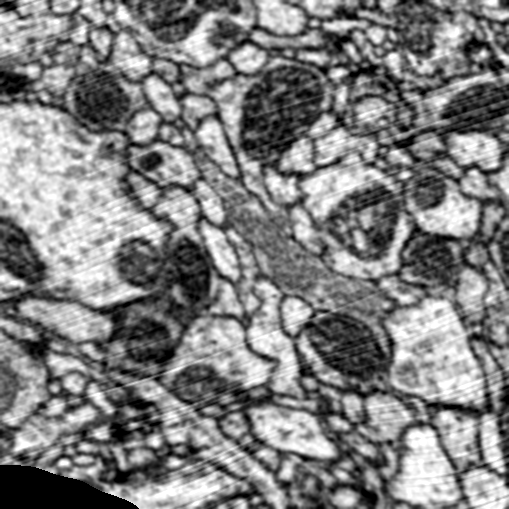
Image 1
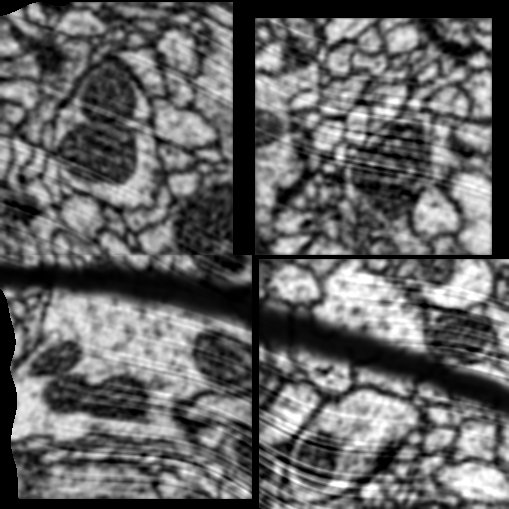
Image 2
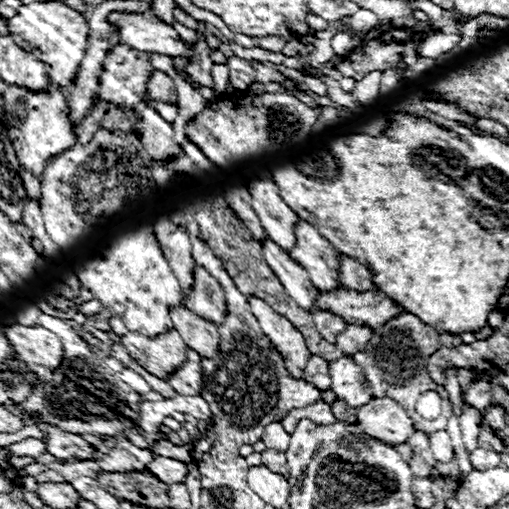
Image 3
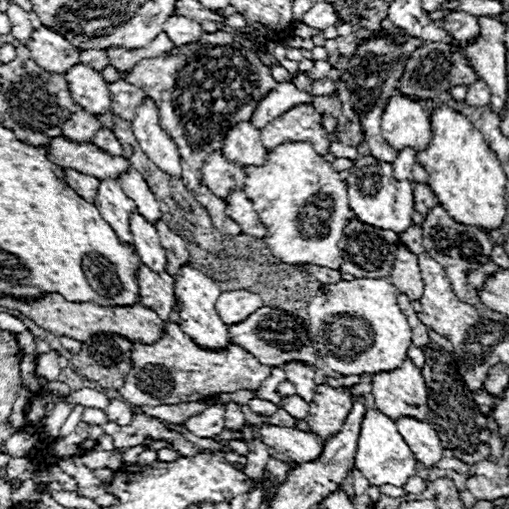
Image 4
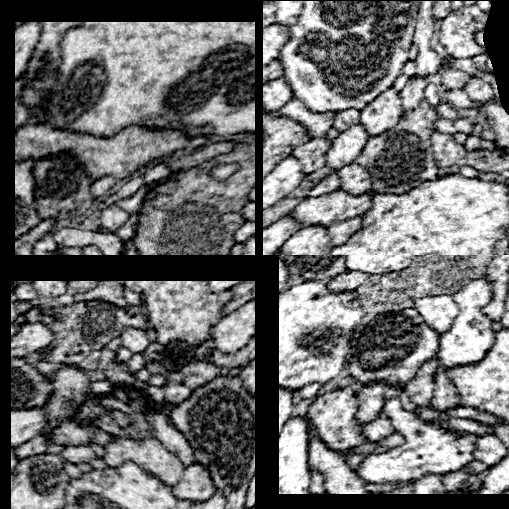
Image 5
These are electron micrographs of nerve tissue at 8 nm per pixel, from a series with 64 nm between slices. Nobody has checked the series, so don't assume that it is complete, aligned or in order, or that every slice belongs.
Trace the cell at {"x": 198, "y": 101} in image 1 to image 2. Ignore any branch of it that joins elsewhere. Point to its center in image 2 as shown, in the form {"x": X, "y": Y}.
{"x": 162, "y": 260}

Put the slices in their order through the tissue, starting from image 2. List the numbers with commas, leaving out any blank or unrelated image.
2, 3, 4, 5, 1

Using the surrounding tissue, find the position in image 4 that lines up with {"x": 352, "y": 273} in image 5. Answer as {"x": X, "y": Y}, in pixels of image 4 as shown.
{"x": 333, "y": 271}

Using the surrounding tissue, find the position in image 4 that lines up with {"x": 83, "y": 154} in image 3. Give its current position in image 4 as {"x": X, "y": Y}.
{"x": 362, "y": 362}

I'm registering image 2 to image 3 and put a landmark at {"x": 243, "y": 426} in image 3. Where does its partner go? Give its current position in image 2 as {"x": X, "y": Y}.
{"x": 225, "y": 193}

